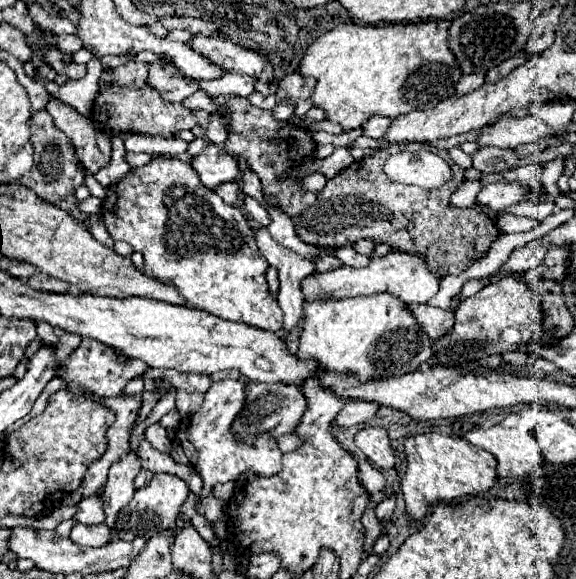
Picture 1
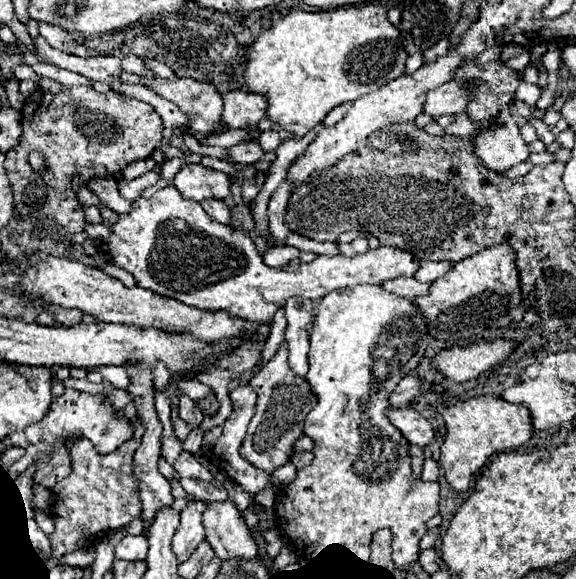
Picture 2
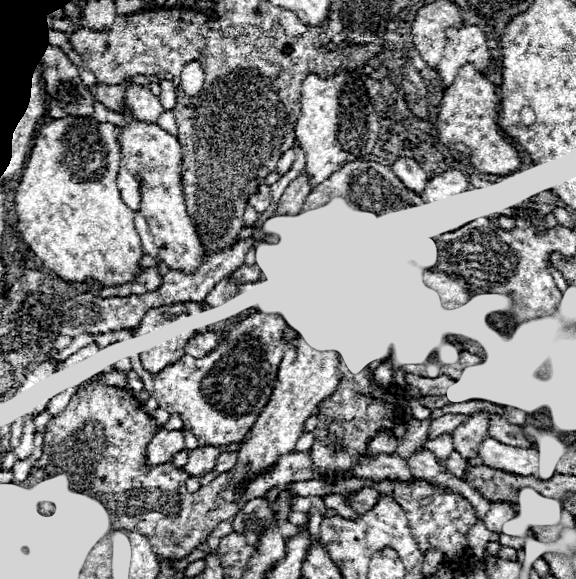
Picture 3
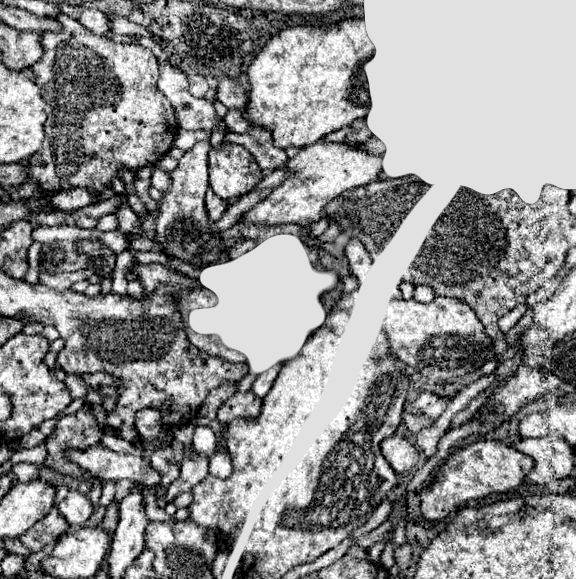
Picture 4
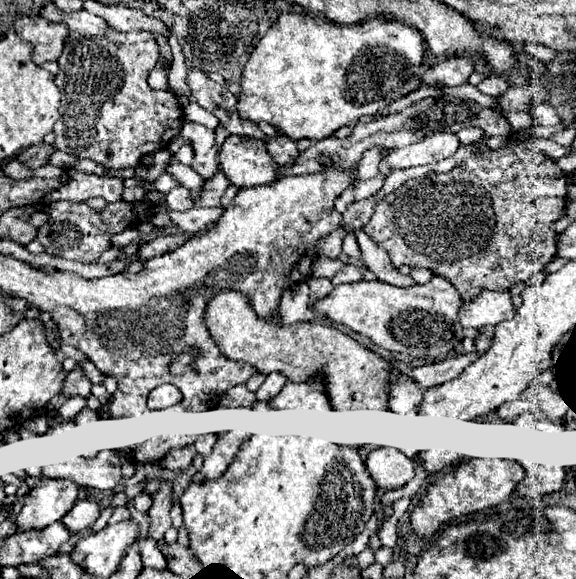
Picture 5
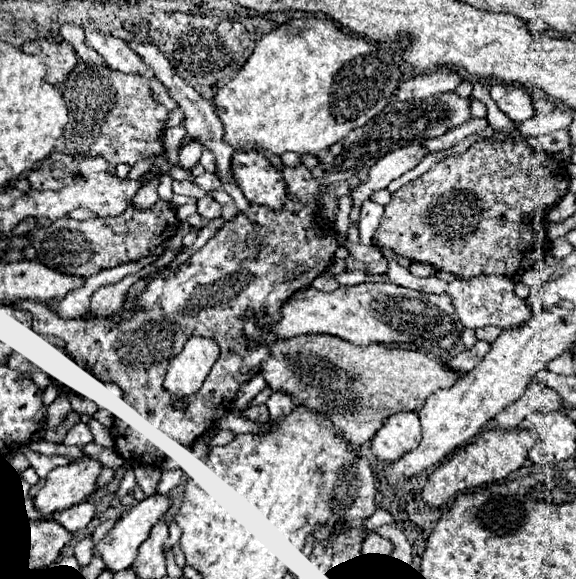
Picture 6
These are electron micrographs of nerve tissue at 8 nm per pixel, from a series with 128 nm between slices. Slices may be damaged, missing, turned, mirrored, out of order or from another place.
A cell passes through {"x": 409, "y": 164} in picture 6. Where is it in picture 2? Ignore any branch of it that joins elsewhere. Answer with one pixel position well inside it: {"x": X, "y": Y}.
{"x": 448, "y": 99}

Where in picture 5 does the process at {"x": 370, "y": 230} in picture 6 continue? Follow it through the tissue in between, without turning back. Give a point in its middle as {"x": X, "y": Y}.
{"x": 376, "y": 260}

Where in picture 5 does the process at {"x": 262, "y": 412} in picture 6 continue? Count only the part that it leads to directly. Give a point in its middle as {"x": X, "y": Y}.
{"x": 225, "y": 450}

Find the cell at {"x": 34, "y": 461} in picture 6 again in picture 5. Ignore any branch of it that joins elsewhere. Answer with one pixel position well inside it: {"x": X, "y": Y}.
{"x": 105, "y": 471}

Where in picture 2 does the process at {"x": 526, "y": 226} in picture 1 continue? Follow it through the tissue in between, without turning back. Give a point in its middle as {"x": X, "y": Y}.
{"x": 522, "y": 169}

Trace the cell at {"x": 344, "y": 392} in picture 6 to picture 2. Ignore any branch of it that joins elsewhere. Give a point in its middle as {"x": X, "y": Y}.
{"x": 68, "y": 282}

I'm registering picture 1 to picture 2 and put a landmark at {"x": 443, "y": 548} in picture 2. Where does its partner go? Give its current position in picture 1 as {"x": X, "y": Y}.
{"x": 389, "y": 574}

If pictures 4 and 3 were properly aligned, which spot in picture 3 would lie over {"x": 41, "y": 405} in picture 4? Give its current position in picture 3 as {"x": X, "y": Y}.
{"x": 393, "y": 540}

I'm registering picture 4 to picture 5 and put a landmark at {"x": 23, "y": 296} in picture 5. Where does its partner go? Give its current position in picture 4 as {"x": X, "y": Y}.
{"x": 13, "y": 313}

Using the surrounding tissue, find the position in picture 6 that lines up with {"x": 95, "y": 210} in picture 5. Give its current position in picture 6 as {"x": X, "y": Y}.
{"x": 101, "y": 226}

